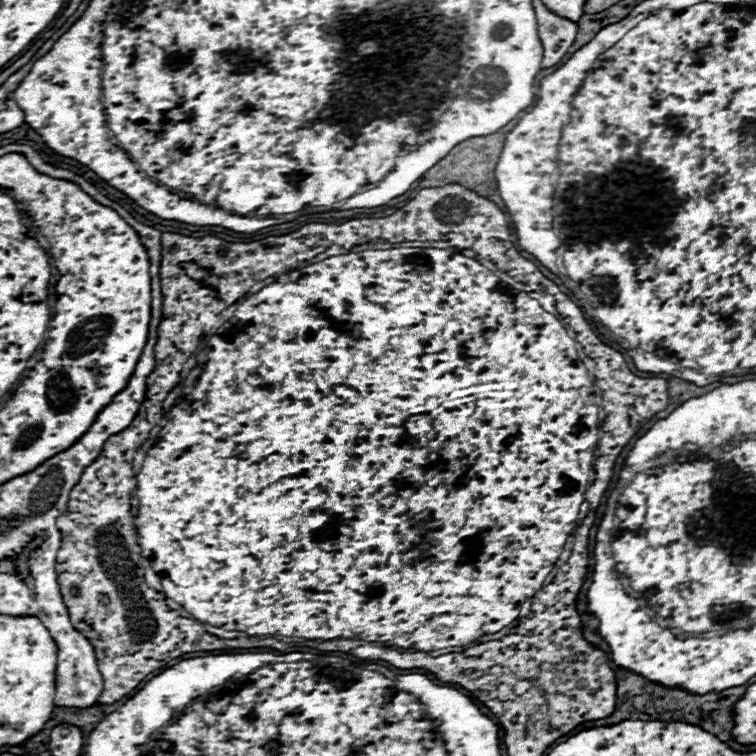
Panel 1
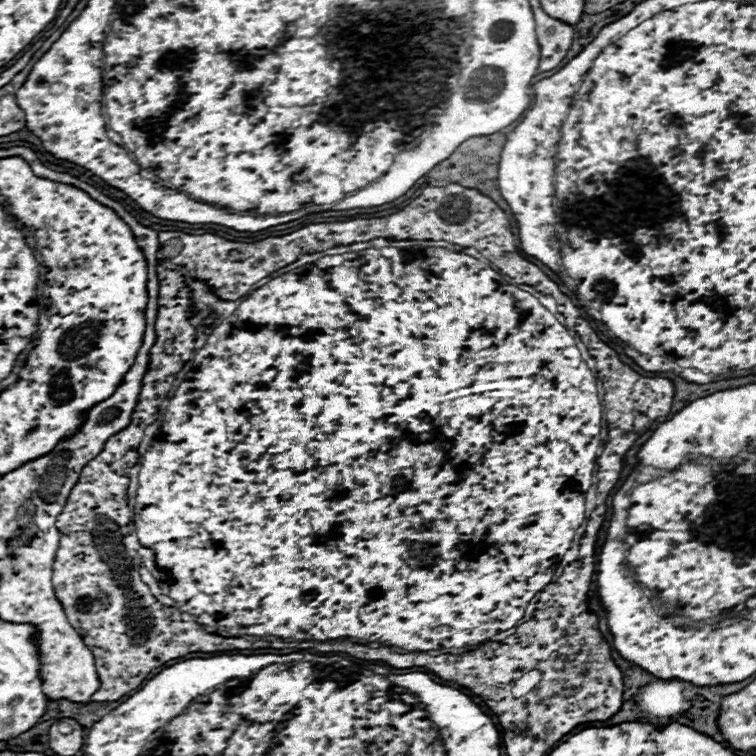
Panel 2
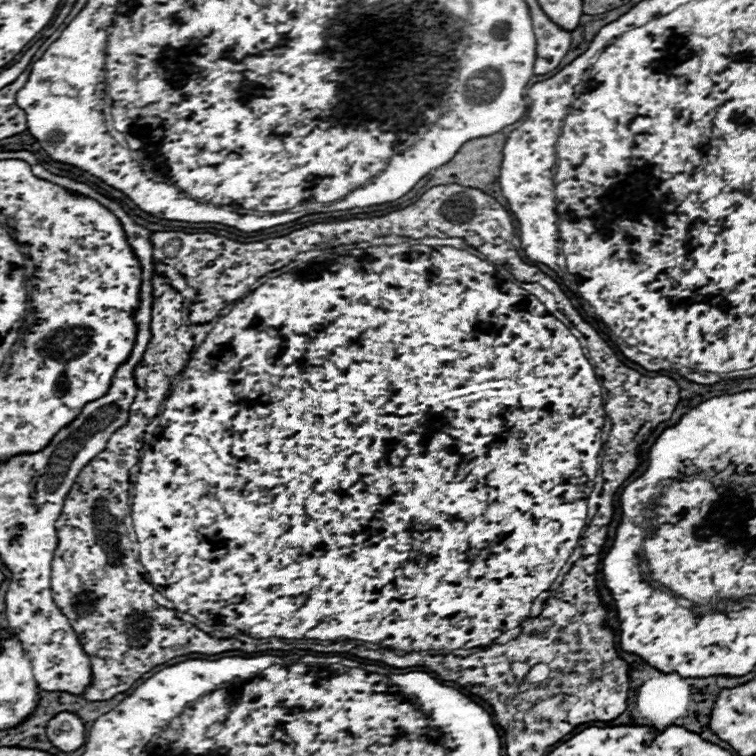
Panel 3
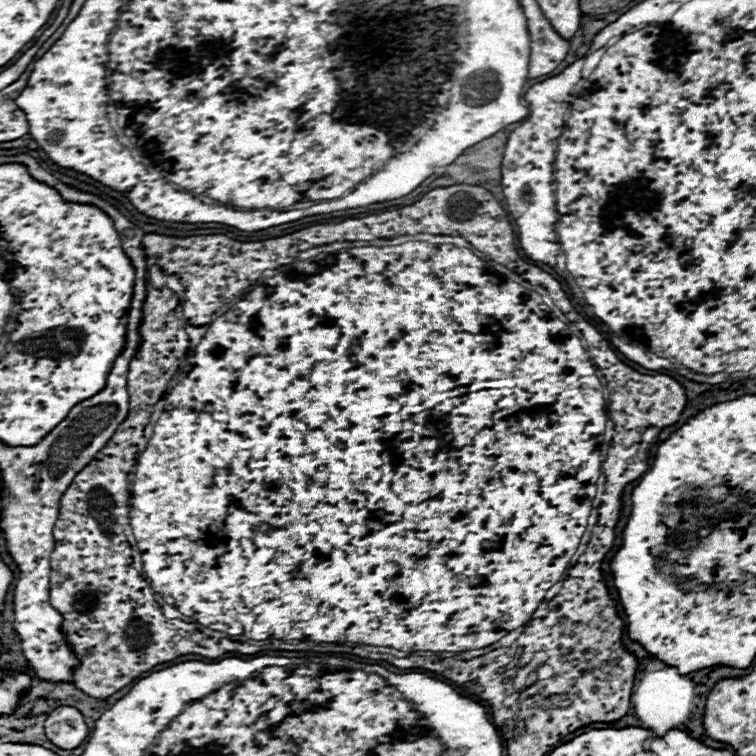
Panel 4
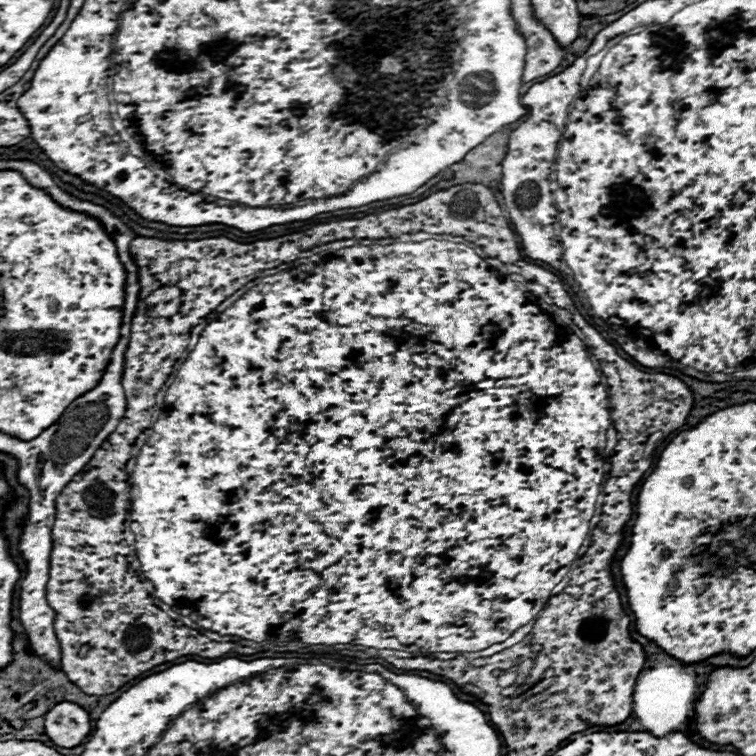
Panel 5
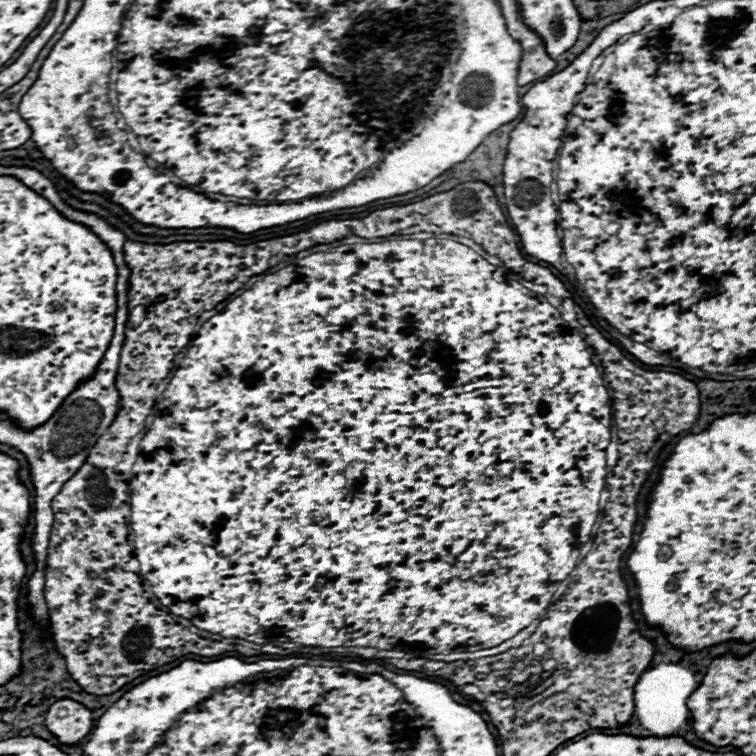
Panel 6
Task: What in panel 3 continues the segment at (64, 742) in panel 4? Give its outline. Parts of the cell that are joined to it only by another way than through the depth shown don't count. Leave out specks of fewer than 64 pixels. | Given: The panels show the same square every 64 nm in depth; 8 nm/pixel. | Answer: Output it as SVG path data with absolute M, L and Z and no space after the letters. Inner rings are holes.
M58 712L48 724L46 724L48 740L62 752L74 752L84 744L86 728L74 712Z

